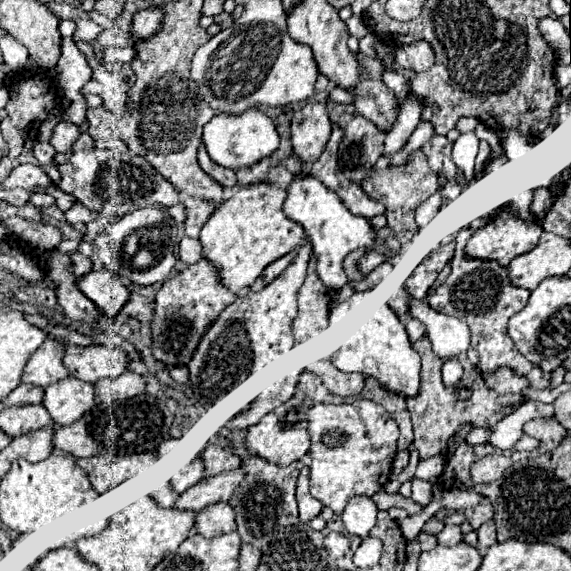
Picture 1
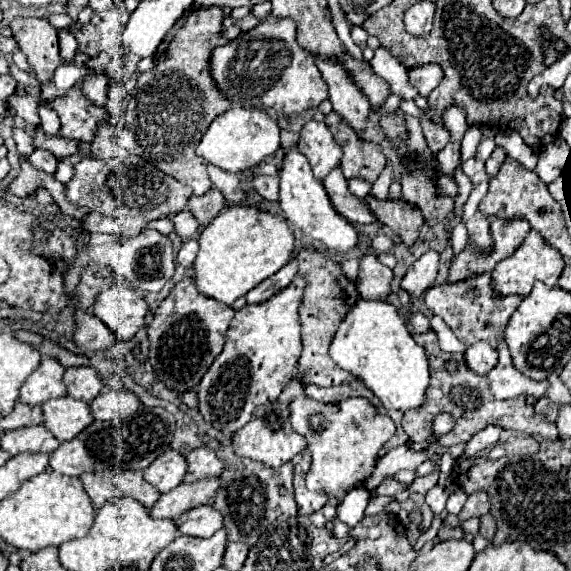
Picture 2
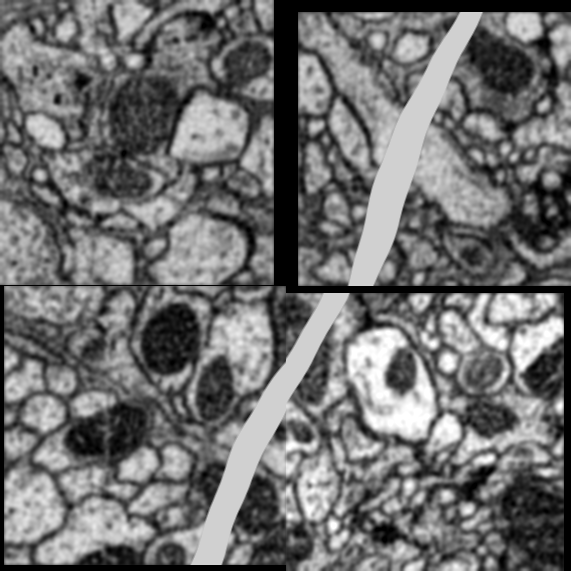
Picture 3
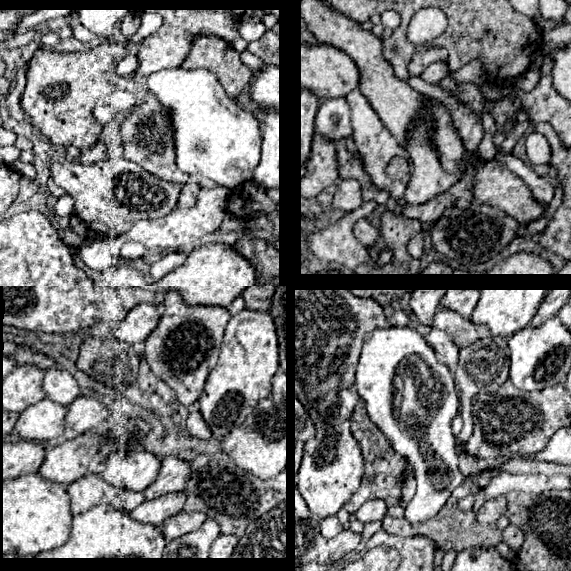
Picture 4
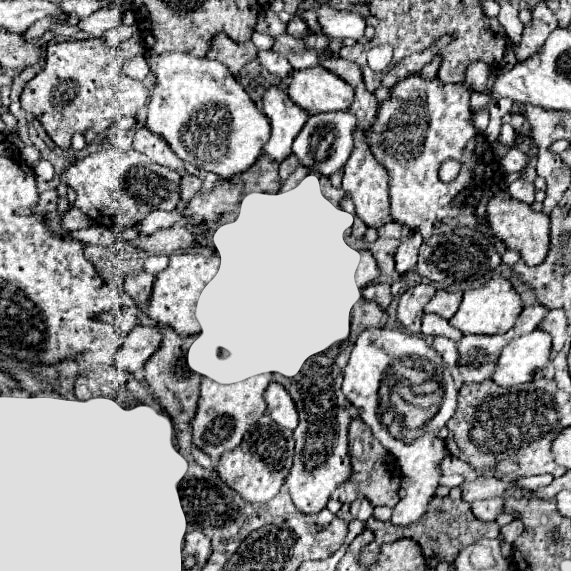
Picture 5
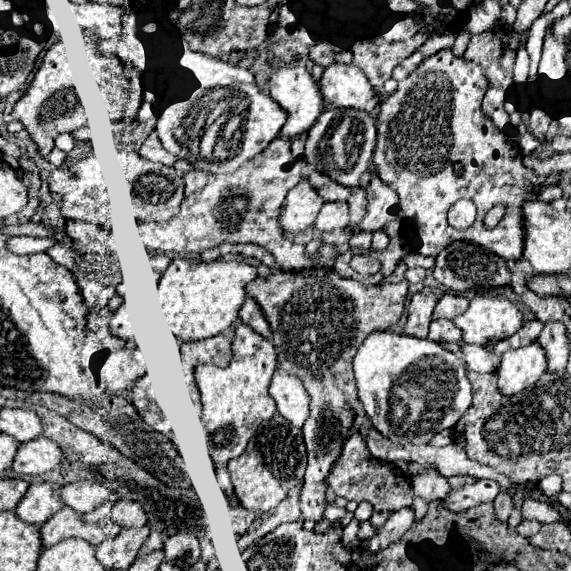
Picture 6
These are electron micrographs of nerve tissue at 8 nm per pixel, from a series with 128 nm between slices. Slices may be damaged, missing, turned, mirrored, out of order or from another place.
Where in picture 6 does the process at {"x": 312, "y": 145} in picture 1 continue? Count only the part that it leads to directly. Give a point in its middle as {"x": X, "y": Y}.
{"x": 300, "y": 210}

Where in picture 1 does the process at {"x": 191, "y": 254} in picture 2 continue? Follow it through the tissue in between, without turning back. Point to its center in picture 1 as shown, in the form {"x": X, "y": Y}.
{"x": 190, "y": 251}

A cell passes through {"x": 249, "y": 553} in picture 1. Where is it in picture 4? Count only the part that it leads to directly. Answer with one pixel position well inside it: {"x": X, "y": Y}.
{"x": 221, "y": 552}

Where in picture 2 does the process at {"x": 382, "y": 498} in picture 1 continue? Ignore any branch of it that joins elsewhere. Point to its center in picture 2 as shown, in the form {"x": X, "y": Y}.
{"x": 377, "y": 503}

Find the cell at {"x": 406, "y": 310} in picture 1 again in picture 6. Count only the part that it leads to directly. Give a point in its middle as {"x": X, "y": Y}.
{"x": 342, "y": 144}

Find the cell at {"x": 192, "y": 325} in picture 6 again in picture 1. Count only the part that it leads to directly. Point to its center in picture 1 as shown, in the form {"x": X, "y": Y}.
{"x": 245, "y": 235}

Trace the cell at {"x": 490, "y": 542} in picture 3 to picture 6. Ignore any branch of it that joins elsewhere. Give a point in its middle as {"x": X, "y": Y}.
{"x": 527, "y": 529}

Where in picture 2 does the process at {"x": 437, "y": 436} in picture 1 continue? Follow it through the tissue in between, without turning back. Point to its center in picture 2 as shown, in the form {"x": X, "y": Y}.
{"x": 465, "y": 396}

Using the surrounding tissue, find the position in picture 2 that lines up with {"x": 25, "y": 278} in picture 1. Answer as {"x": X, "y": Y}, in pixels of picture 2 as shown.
{"x": 35, "y": 291}

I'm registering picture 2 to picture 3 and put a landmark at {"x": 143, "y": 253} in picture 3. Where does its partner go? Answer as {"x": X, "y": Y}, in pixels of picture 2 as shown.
{"x": 170, "y": 261}

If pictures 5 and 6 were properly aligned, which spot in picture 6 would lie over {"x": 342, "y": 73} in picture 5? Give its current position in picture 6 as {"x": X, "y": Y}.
{"x": 361, "y": 67}

